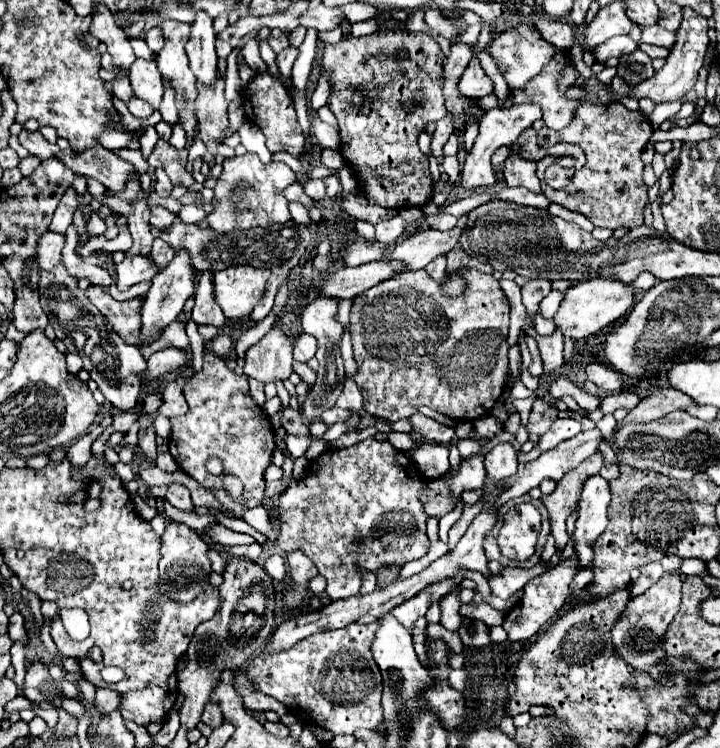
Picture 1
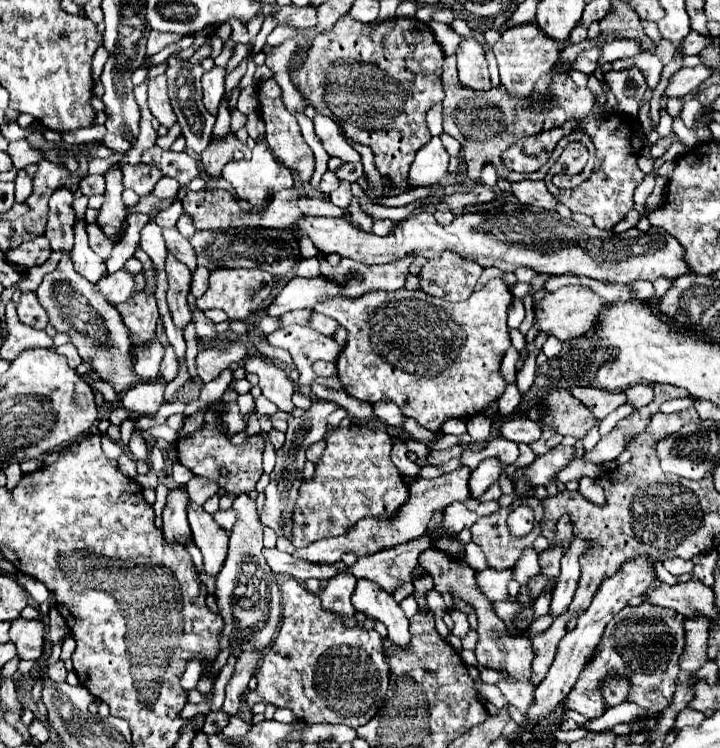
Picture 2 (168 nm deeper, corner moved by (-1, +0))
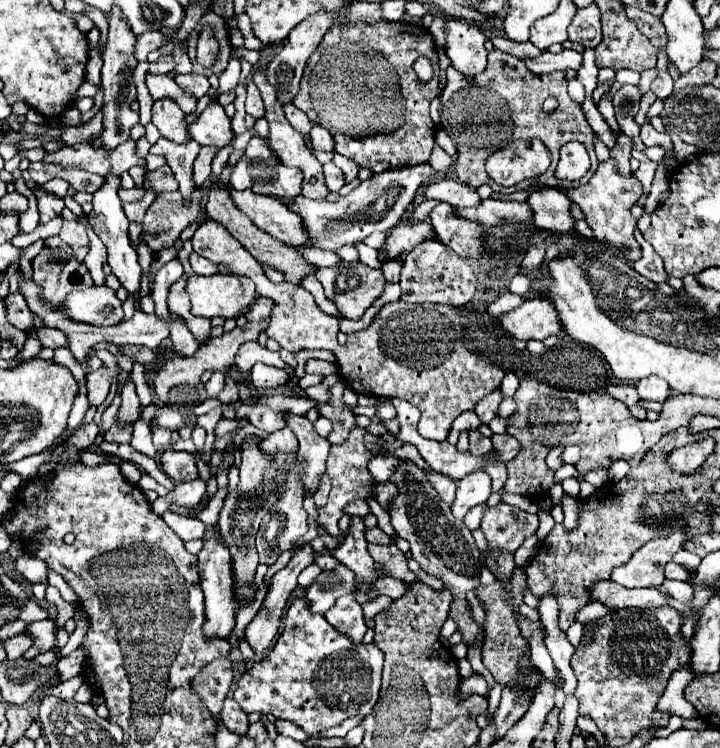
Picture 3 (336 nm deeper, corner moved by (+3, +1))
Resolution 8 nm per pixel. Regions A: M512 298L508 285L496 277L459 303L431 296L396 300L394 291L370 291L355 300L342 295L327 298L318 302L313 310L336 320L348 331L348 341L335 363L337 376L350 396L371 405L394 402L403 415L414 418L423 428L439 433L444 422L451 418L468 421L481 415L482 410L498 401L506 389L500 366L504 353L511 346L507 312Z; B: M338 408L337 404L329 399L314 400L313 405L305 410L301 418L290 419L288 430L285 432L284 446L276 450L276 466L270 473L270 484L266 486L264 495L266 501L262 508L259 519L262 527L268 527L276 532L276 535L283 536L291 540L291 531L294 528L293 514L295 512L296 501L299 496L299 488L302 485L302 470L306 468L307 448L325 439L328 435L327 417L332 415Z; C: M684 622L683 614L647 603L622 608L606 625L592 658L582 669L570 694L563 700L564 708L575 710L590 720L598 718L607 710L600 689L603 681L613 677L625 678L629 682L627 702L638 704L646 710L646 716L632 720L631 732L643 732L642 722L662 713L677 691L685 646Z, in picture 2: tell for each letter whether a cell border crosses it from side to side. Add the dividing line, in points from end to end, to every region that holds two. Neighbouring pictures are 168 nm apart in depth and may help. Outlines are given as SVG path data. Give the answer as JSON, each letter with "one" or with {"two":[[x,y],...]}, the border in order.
{"A":"one","B":"one","C":"one"}

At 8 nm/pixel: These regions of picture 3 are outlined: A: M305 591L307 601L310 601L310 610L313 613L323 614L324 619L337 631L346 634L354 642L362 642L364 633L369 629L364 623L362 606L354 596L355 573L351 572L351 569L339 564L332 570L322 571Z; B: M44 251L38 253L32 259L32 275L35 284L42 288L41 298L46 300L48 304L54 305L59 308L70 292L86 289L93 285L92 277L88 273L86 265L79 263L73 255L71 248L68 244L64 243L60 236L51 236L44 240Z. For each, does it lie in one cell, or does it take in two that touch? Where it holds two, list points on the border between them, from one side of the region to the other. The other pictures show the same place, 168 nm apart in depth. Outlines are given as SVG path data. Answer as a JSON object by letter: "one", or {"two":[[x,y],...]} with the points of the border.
{"A":{"two":[[353,592],[343,593],[322,613]]},"B":"one"}

